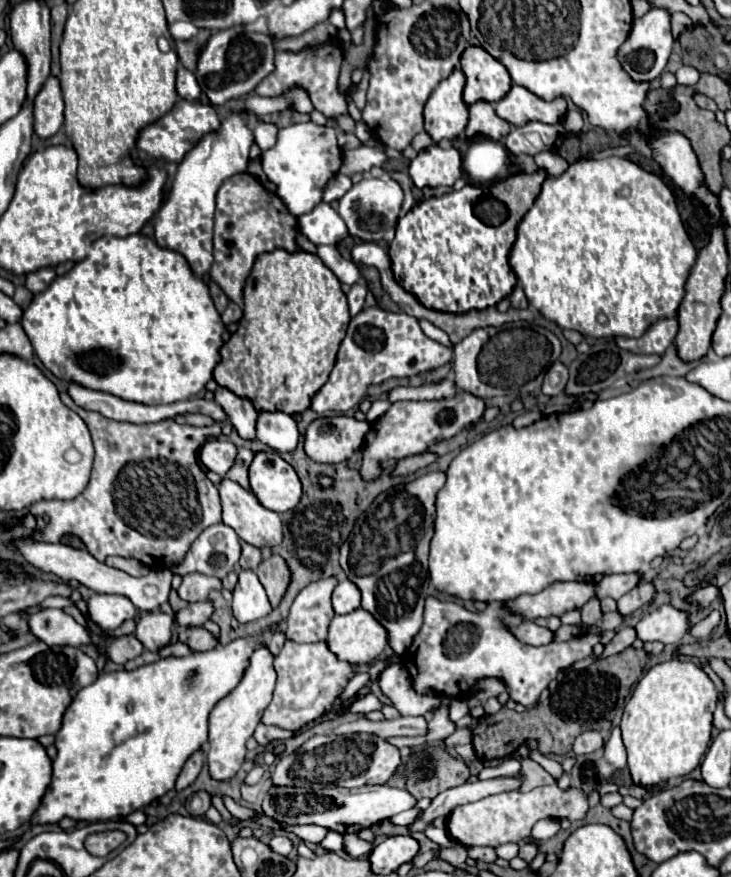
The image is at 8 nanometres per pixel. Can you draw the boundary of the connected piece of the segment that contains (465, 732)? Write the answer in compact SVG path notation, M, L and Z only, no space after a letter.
M468 727L458 728L444 740L447 748L453 748L453 746L459 746L459 744L469 744L472 742L472 731Z

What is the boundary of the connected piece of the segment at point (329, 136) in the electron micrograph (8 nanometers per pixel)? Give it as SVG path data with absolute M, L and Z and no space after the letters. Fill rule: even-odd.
M315 122L293 124L279 130L277 144L263 152L263 170L267 178L277 186L277 196L293 216L313 210L323 198L325 184L339 172L343 164L343 152L337 144L337 134L331 126L319 126Z

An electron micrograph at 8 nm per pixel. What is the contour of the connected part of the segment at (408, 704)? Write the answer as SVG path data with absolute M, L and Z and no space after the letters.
M403 664L387 666L379 676L379 688L403 716L423 716L427 710L437 712L441 706L439 696L421 696L411 690L411 676Z

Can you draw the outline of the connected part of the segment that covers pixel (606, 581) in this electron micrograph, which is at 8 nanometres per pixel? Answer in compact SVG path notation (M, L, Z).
M639 572L605 576L601 582L595 584L595 596L597 596L597 598L605 598L605 596L621 598L621 596L627 594L631 588L635 588L641 578L643 578L643 574L639 574Z

